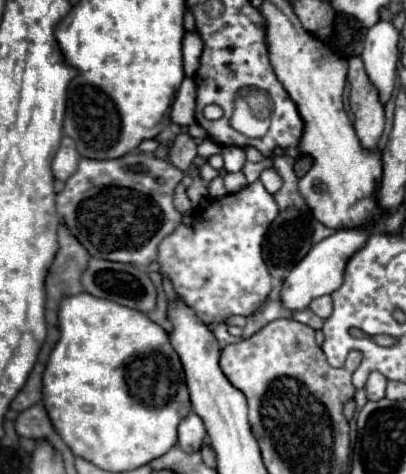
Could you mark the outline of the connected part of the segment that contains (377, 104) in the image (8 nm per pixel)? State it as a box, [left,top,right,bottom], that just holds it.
[347,57,385,151]

